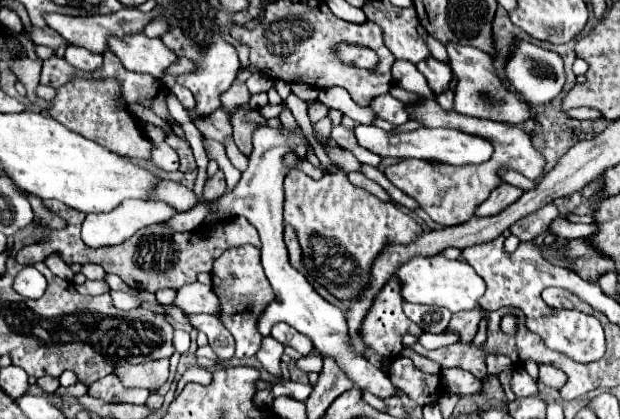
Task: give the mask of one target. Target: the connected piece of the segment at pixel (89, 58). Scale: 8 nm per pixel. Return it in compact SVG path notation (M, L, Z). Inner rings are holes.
M67 46L65 60L71 66L75 66L75 68L79 68L83 72L91 72L91 70L95 70L95 68L101 66L101 54L89 52L89 50L79 48L79 46Z

